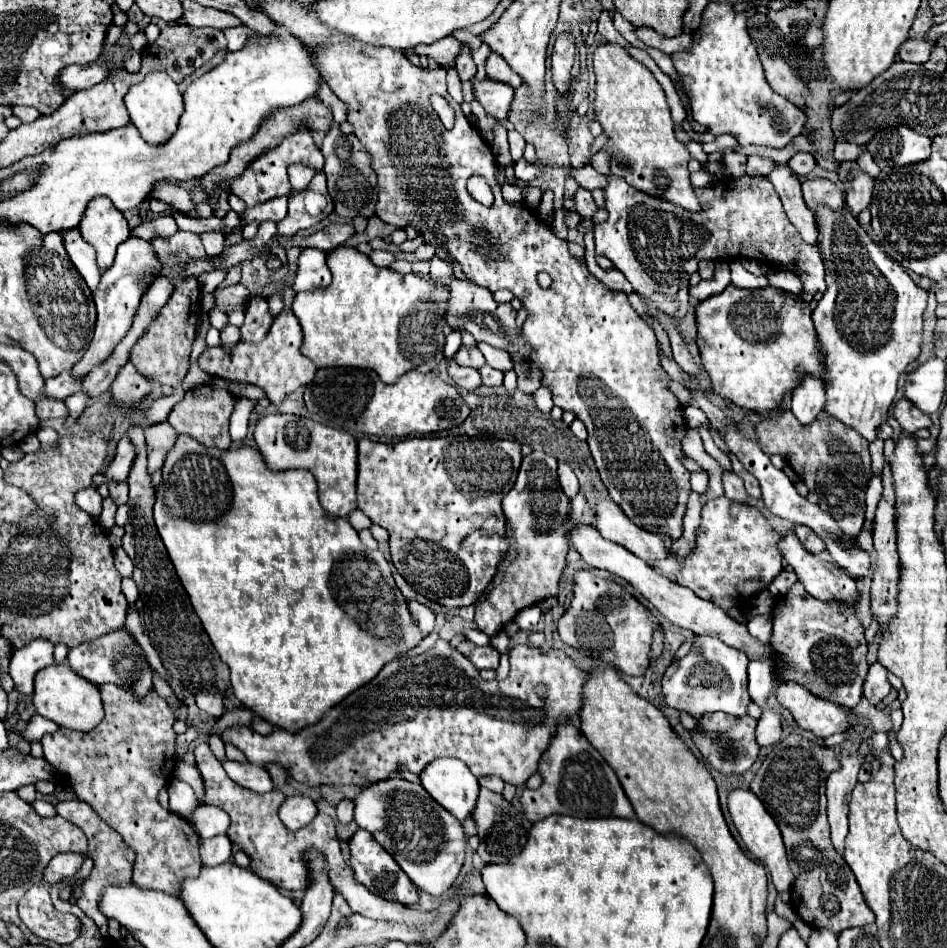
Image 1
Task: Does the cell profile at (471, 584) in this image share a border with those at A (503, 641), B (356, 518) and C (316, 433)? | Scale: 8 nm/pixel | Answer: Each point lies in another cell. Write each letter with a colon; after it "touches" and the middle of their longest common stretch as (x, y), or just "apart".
A: apart
B: touches (366, 515)
C: touches (357, 473)

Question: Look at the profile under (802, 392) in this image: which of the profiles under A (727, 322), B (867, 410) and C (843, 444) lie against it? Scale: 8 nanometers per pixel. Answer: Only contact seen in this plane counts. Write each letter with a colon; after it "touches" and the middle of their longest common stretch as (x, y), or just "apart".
A: touches (806, 374)
B: touches (824, 392)
C: touches (804, 423)

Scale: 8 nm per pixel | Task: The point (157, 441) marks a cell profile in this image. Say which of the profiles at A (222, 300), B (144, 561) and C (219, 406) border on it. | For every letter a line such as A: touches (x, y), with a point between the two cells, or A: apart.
A: apart
B: touches (146, 452)
C: touches (172, 427)

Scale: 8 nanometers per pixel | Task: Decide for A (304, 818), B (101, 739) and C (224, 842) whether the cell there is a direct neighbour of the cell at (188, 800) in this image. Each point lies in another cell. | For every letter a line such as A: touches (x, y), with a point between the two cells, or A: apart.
A: apart
B: touches (178, 815)
C: apart

